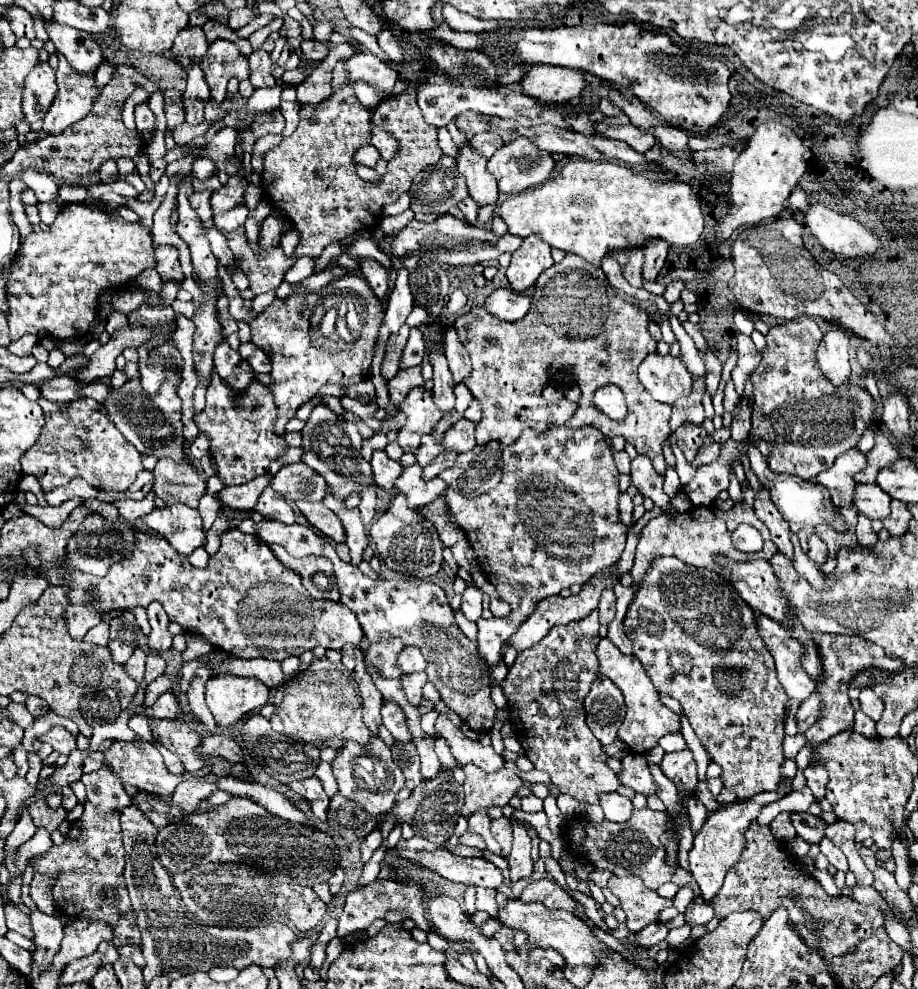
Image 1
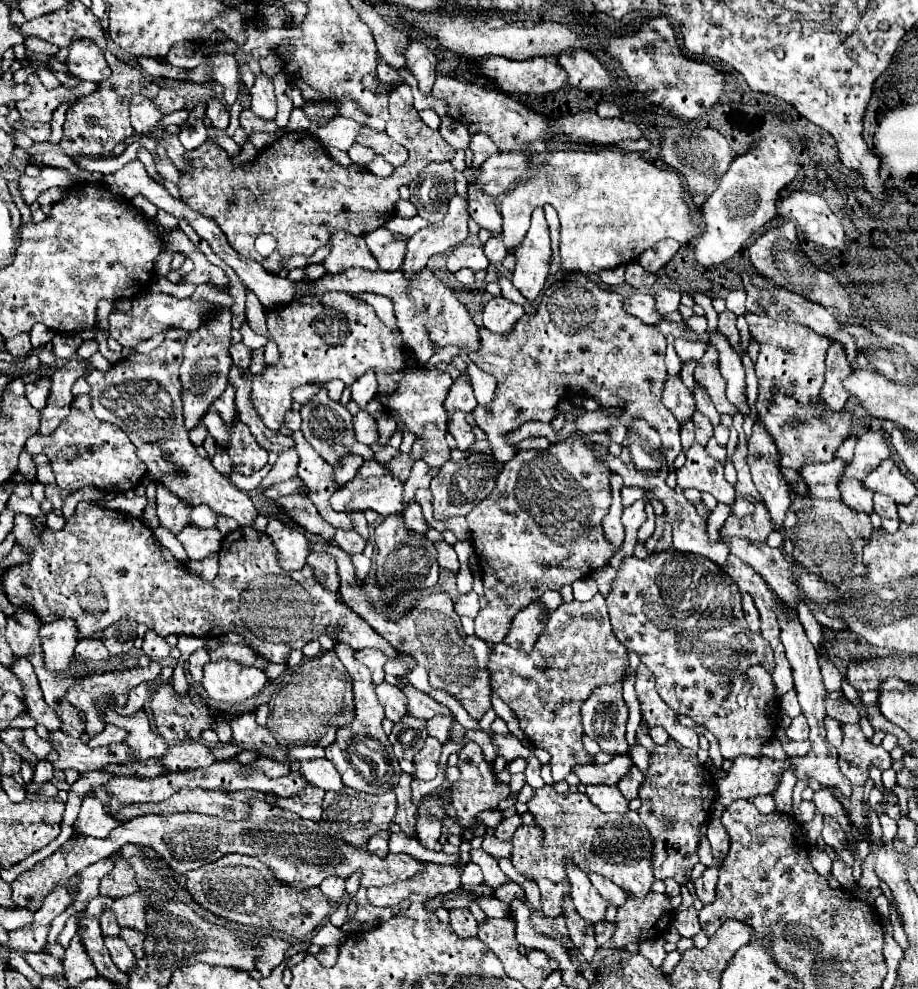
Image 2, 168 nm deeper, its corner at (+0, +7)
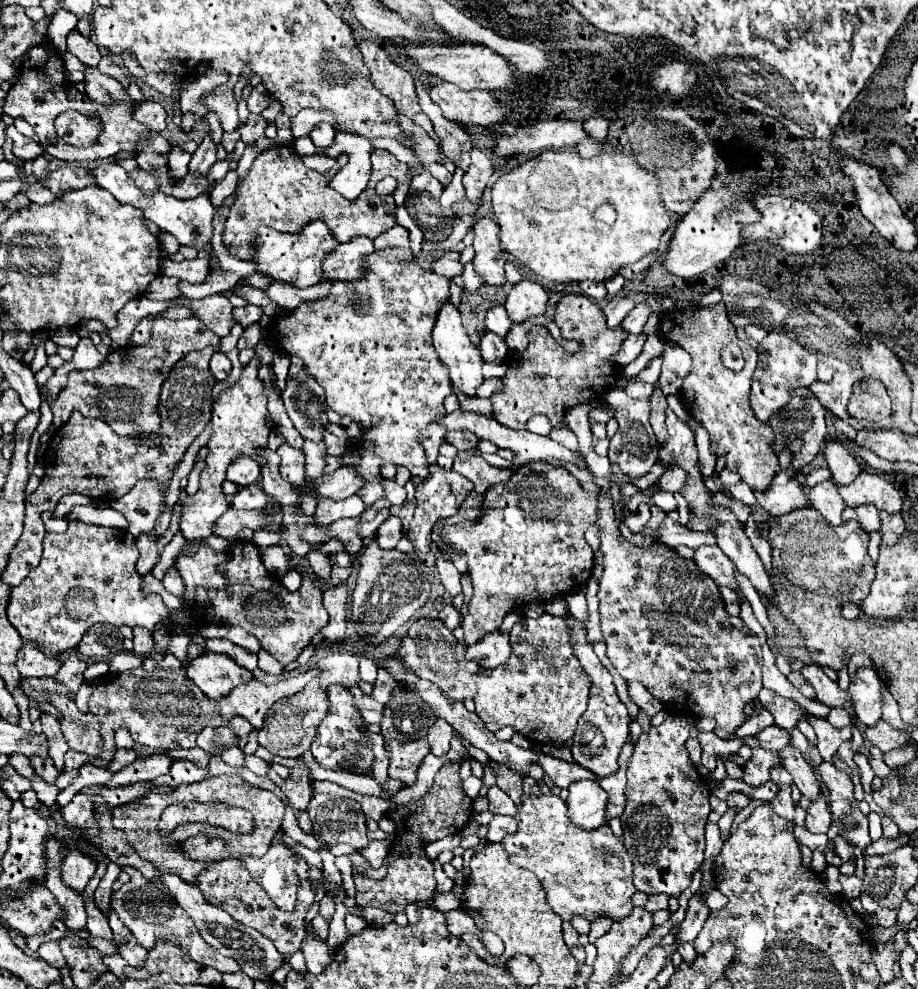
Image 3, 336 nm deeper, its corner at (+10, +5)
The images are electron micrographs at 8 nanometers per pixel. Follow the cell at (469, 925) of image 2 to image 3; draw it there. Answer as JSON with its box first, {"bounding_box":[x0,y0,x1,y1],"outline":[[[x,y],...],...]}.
{"bounding_box":[434,893,458,913],"outline":[[[446,893],[446,895],[436,895],[436,901],[434,901],[436,909],[440,913],[448,913],[452,909],[458,909],[458,899],[454,897],[454,893]]]}

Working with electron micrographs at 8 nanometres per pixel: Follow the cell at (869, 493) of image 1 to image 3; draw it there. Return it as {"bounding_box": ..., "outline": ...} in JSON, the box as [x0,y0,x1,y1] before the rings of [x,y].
{"bounding_box":[810,481,846,527],"outline":[[[822,481],[810,491],[810,507],[818,509],[824,519],[836,527],[842,523],[842,511],[846,509],[846,503],[842,497],[838,497],[838,487],[834,481]]]}

